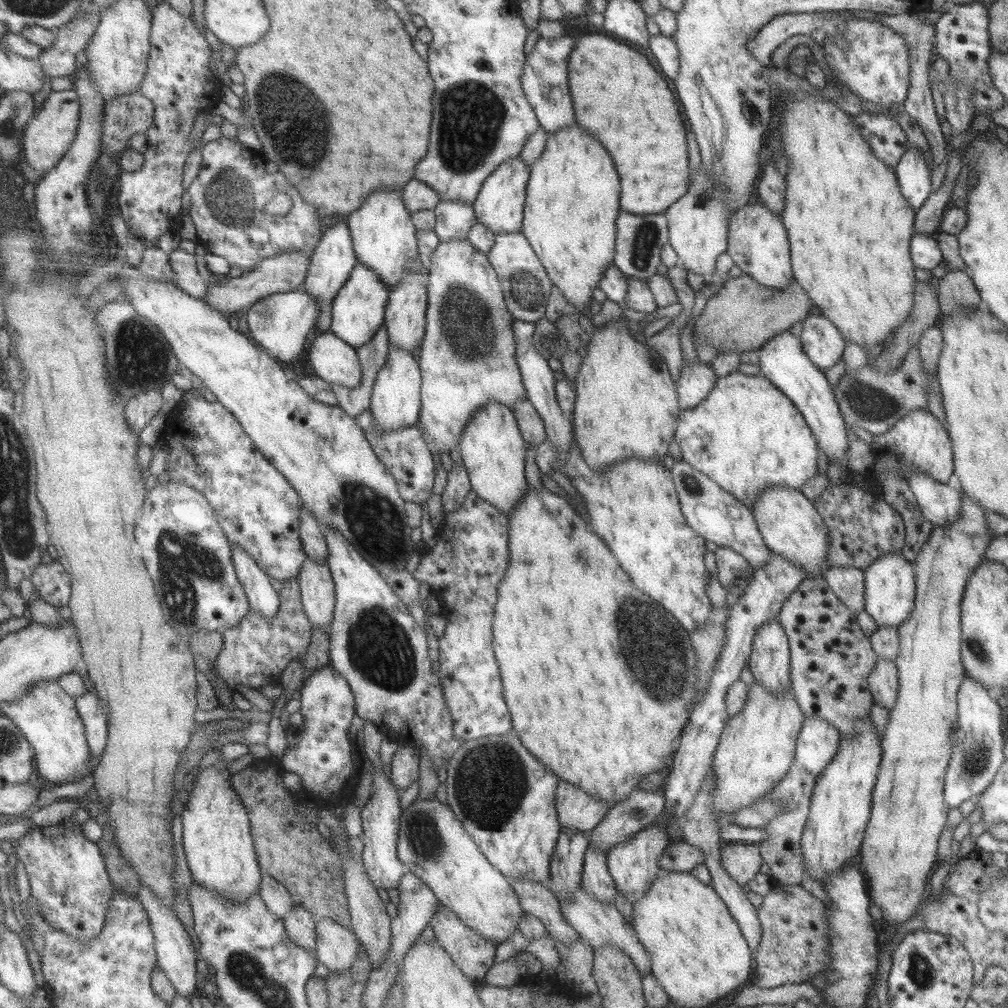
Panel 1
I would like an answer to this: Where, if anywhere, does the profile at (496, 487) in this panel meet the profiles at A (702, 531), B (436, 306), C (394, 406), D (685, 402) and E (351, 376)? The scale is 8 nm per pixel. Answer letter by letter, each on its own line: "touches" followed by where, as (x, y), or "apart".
A: apart
B: touches (478, 409)
C: apart
D: apart
E: apart

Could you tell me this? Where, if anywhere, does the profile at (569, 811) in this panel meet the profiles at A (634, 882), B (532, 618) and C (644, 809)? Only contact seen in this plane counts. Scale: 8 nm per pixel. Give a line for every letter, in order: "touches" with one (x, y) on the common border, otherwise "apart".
A: apart
B: touches (584, 792)
C: touches (599, 819)

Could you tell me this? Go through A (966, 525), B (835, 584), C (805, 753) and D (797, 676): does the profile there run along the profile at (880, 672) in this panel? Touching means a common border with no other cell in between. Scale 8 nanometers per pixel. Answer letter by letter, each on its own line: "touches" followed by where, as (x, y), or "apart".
A: touches (897, 685)
B: apart
C: apart
D: touches (867, 682)

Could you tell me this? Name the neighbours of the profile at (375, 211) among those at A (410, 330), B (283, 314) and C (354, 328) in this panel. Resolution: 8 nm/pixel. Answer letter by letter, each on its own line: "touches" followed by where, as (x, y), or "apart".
A: touches (404, 275)
B: apart
C: touches (374, 273)

